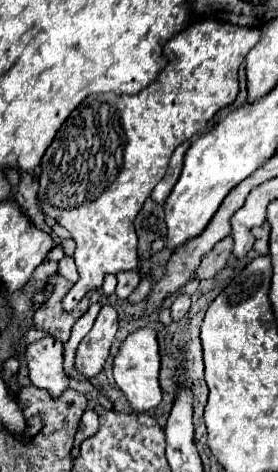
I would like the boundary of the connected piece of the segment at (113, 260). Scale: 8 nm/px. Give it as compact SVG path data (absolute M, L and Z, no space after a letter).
M212 18L193 22L163 47L167 68L155 82L133 96L91 94L87 96L59 128L55 140L41 160L39 176L39 206L43 214L69 230L75 240L75 264L79 280L63 298L63 308L71 312L81 298L95 288L101 288L105 274L117 274L137 268L137 234L133 220L149 198L155 184L165 176L171 152L197 132L207 128L207 122L217 110L233 104L239 92L237 72L247 52L259 42L259 28L237 26Z

